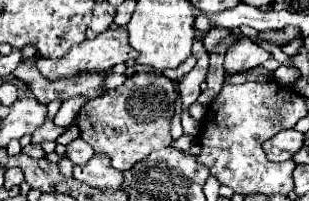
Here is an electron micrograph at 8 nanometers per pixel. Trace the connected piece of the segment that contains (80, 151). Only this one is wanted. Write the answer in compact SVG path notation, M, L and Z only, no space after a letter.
M81 138L73 140L69 146L67 146L67 158L73 162L73 164L87 164L91 158L93 158L93 150L87 142L83 142Z

